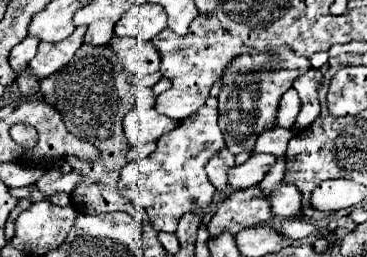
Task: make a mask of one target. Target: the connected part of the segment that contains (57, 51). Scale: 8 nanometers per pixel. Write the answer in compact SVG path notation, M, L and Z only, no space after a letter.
M79 26L69 38L65 38L57 44L41 42L37 56L29 62L29 68L35 72L35 78L43 80L43 78L59 72L63 66L67 66L67 62L71 62L77 48L83 44L85 30L87 30L85 26Z

